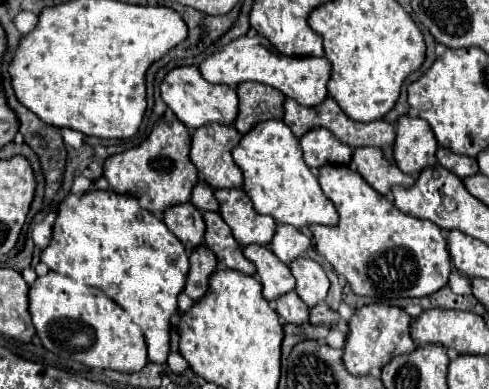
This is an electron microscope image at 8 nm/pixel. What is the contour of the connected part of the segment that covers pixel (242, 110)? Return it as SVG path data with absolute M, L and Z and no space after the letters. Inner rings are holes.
M242 82L236 88L238 92L238 116L234 120L234 128L240 134L250 132L250 128L264 120L282 120L284 116L284 96L282 92L258 84L258 82Z

